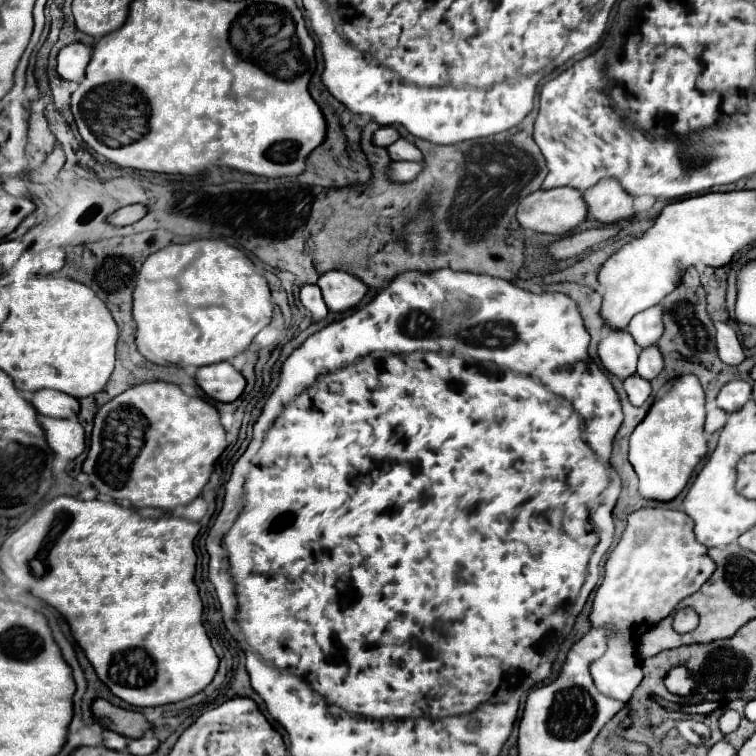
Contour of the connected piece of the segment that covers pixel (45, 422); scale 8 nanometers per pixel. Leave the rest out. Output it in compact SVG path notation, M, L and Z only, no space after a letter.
M38 415L38 421L46 433L50 449L70 461L84 451L84 429L76 419L54 419Z

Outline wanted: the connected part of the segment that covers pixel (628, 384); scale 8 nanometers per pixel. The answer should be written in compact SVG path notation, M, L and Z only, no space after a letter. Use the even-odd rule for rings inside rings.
M638 373L624 379L624 389L630 397L630 403L636 407L640 407L650 397L650 381L640 377Z

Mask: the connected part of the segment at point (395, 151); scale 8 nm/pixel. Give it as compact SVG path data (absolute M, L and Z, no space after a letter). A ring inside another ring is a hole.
M398 139L388 147L388 155L392 161L422 161L422 153L408 141Z

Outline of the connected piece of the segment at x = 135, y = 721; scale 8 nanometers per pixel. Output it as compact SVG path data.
M94 699L92 703L94 719L114 733L122 733L128 739L142 737L146 731L150 731L150 723L144 719L138 711L128 711L122 707L114 707L106 699Z

